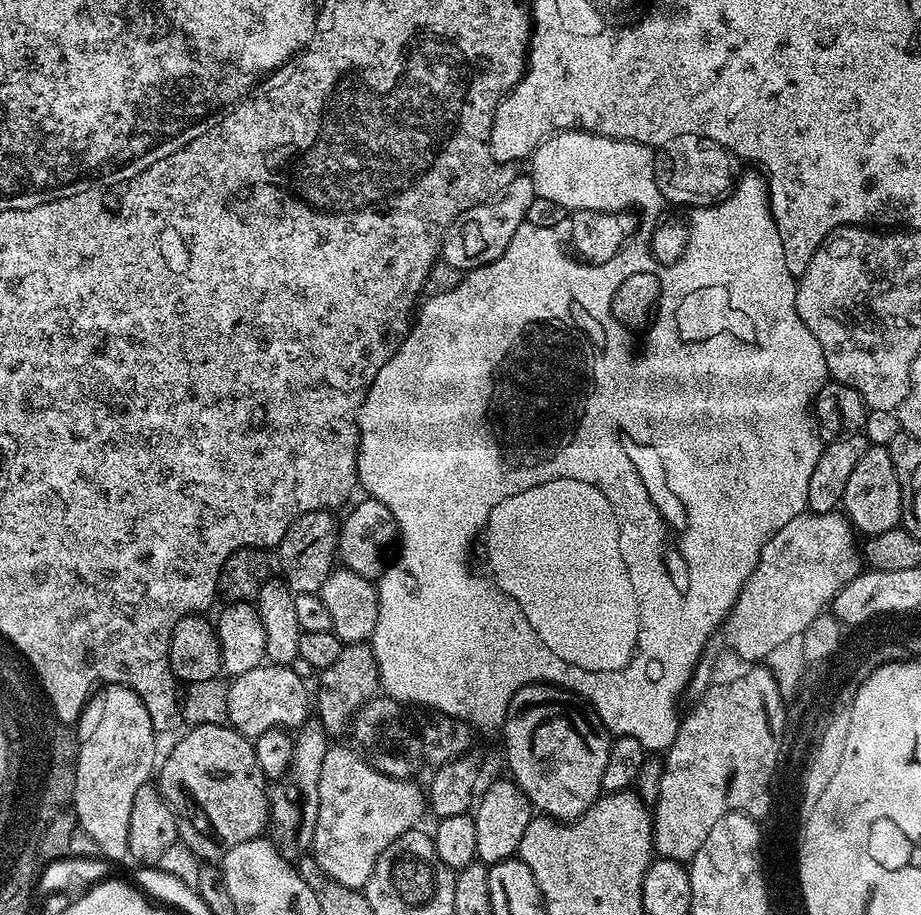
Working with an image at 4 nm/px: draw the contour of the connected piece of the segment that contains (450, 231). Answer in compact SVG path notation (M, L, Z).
M521 174L516 176L514 182L495 199L470 207L456 216L443 236L440 255L443 263L445 260L450 267L458 270L457 272L469 272L496 261L505 252L518 226L525 223L526 214L533 202L536 202L536 197L531 175Z

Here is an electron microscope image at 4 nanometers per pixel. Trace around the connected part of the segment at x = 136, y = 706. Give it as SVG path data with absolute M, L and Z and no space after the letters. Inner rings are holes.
M110 684L93 691L78 721L79 728L75 764L79 829L94 838L101 857L127 861L130 810L134 810L134 794L153 779L158 764L157 733L152 730L150 714L146 714L142 698L121 684Z

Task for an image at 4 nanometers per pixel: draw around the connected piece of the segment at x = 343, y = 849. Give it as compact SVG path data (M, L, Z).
M333 743L326 750L326 758L322 758L322 774L318 774L318 822L314 830L314 838L312 839L311 855L315 856L318 866L324 871L325 877L333 884L341 884L347 888L363 889L365 882L370 878L370 874L374 870L374 862L378 862L378 858L382 854L382 850L386 850L386 846L390 846L402 834L413 831L417 827L416 824L420 820L420 815L426 812L426 796L416 784L412 784L411 779L399 780L393 776L387 776L385 772L379 772L371 763L368 764L355 752L352 748L343 748L342 745Z

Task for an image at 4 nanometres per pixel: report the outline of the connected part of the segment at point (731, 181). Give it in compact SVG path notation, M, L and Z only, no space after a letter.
M679 135L664 144L657 157L656 184L669 205L702 206L719 204L735 188L735 159L727 148L702 135Z

